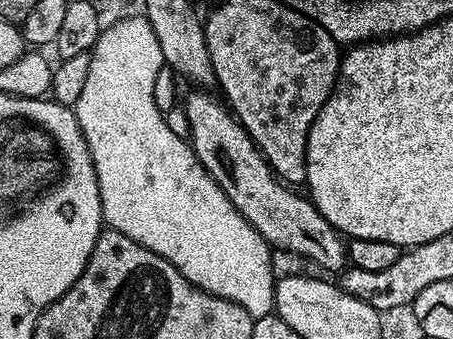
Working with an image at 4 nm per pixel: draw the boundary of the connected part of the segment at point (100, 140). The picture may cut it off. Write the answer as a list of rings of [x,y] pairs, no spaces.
[[[138,16],[138,18],[122,18],[119,22],[112,23],[111,26],[109,23],[98,35],[94,49],[90,51],[89,55],[88,81],[84,84],[83,90],[80,91],[80,100],[72,109],[76,120],[80,124],[80,132],[88,144],[89,158],[92,160],[96,172],[103,223],[109,229],[136,240],[136,244],[140,244],[144,248],[156,252],[164,260],[168,260],[193,286],[199,286],[204,292],[240,304],[240,308],[244,308],[255,320],[271,313],[274,310],[276,273],[274,274],[274,262],[270,259],[270,254],[272,255],[270,243],[264,241],[260,236],[260,232],[256,232],[256,228],[252,223],[234,207],[232,200],[228,200],[228,196],[218,187],[213,176],[200,164],[200,160],[194,154],[193,146],[186,138],[176,136],[176,132],[172,132],[172,128],[168,128],[165,113],[156,108],[156,103],[153,100],[153,88],[155,87],[156,74],[160,72],[164,63],[162,61],[160,40],[156,40],[156,32],[152,32],[150,21],[144,16]]]

